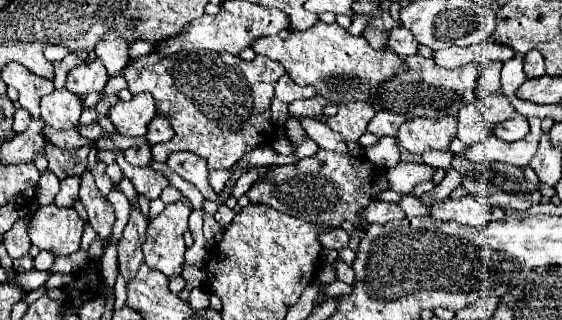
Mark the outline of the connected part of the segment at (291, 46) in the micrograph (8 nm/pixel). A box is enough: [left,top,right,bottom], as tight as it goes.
[252,21,402,105]

